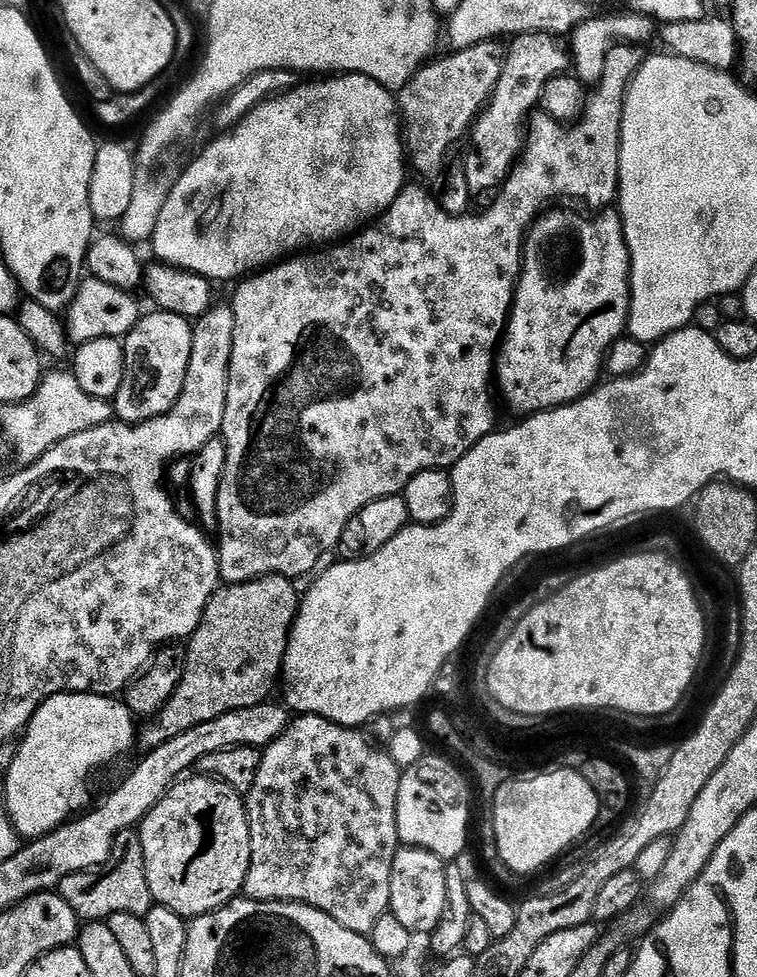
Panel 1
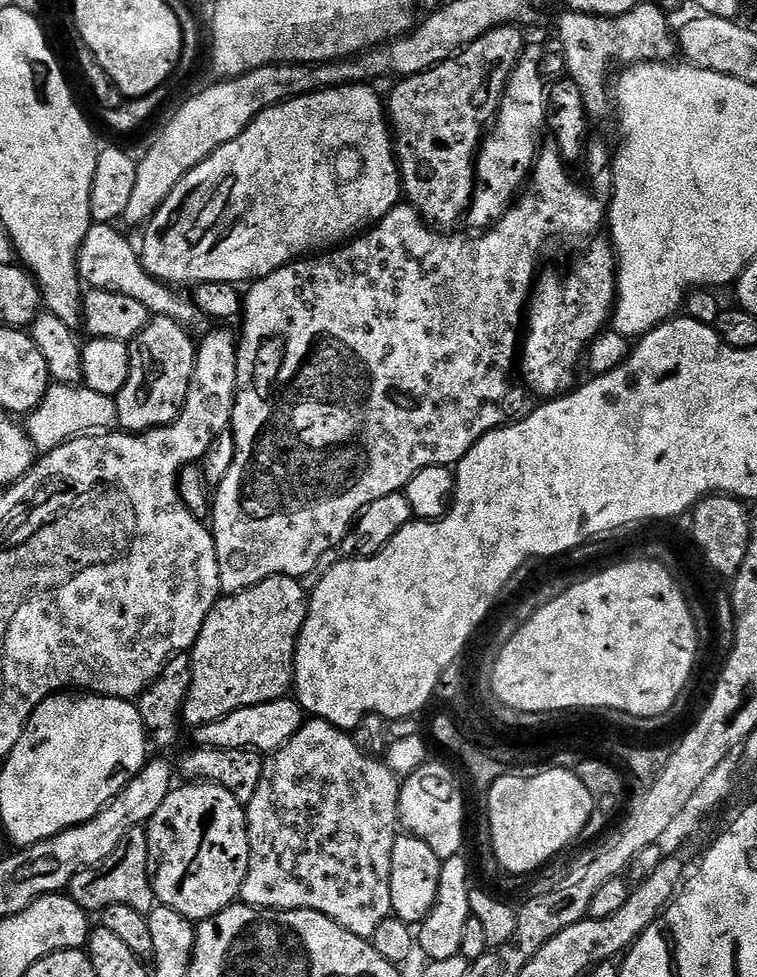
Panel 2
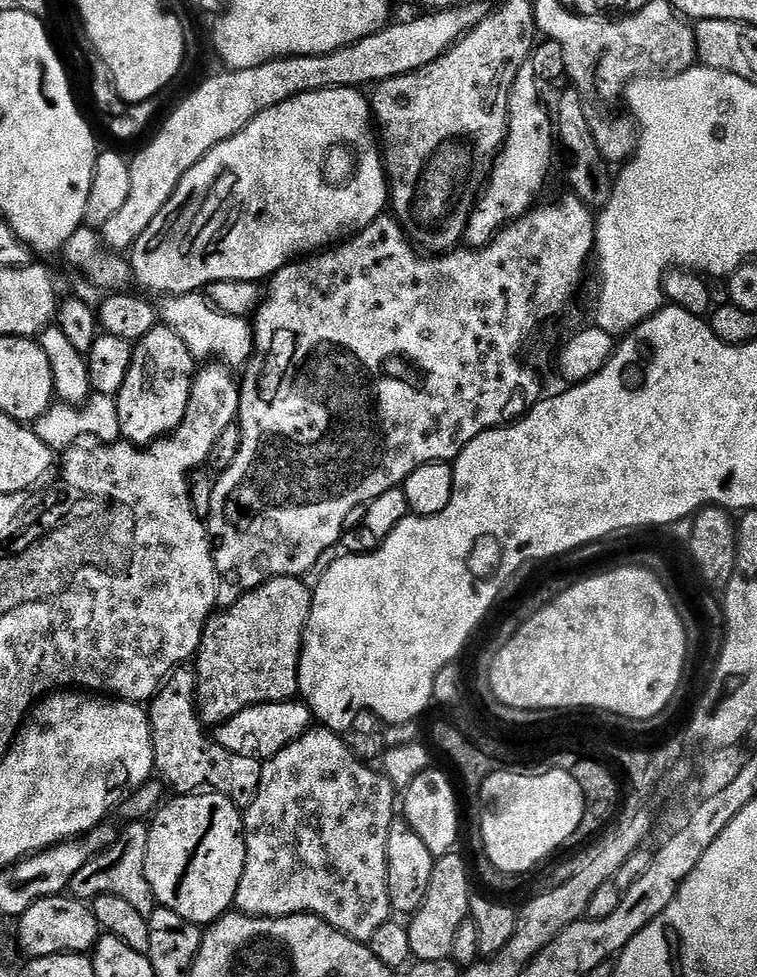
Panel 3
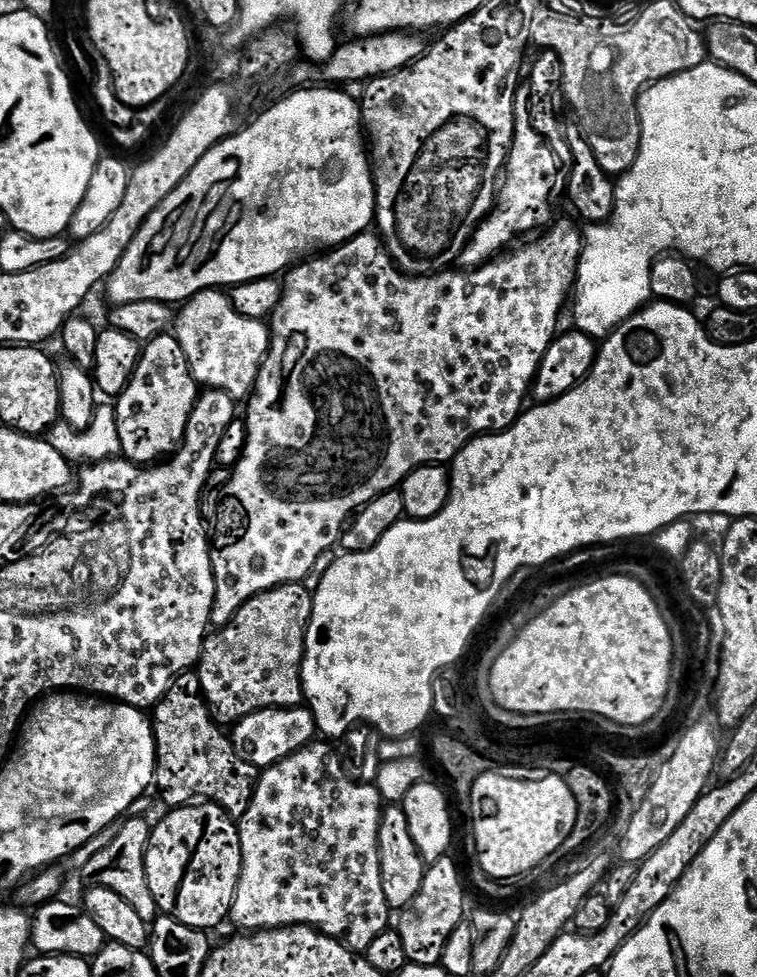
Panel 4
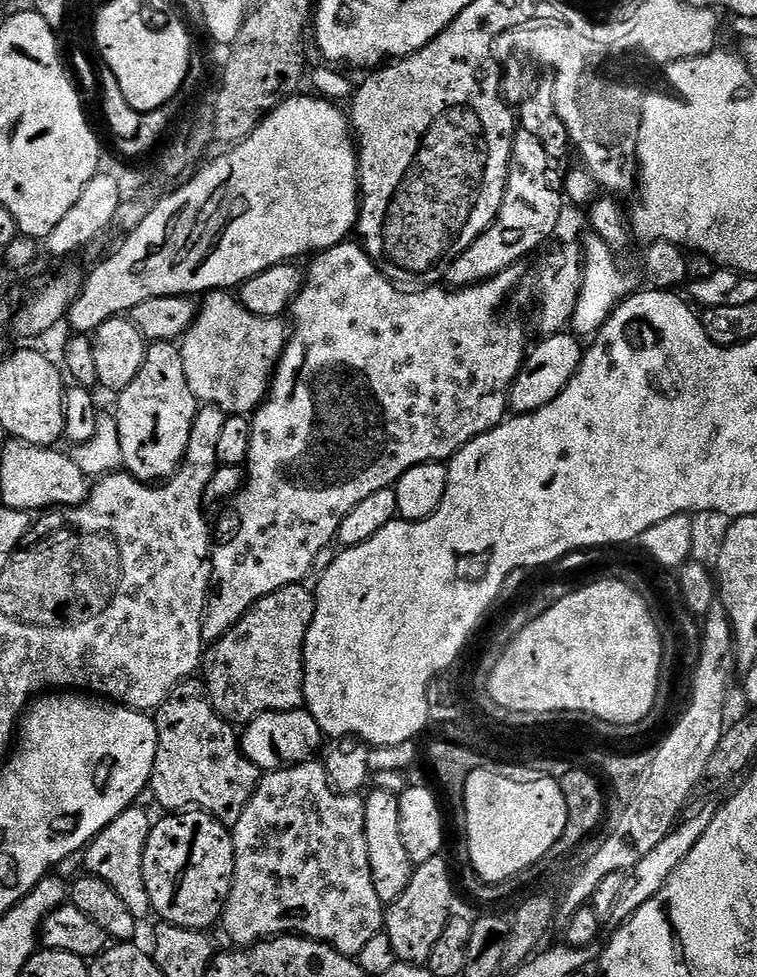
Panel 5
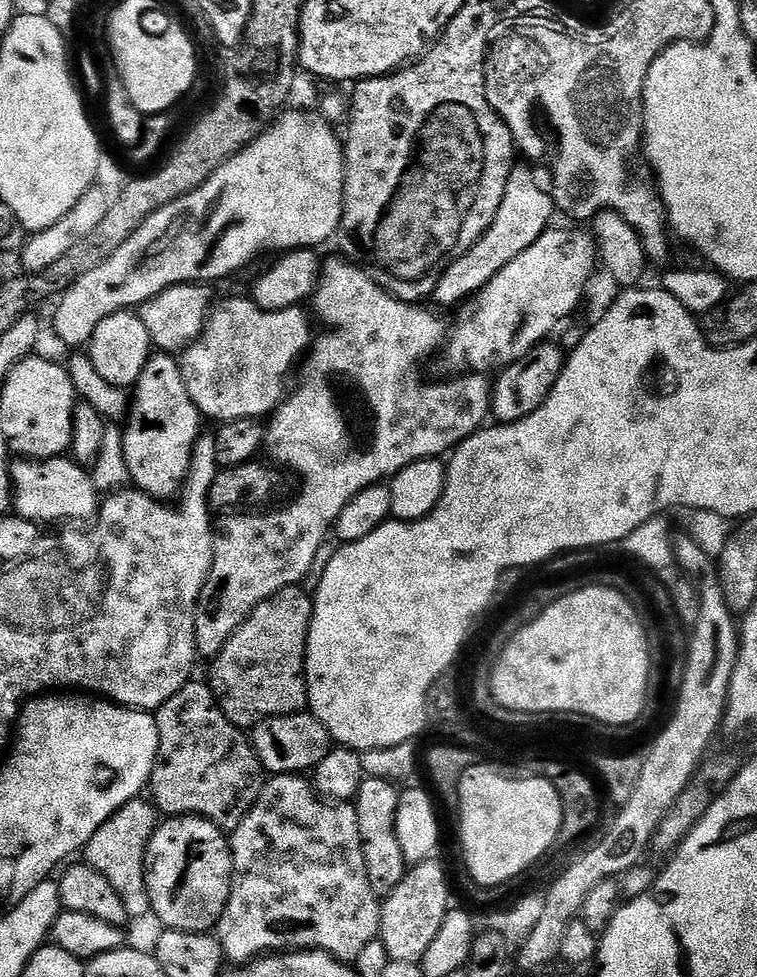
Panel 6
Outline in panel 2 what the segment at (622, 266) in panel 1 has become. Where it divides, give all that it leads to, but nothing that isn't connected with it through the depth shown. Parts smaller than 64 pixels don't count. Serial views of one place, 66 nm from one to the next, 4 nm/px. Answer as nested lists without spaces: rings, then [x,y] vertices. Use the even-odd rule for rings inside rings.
[[[607,239],[595,240],[561,280],[541,275],[530,297],[526,331],[518,352],[518,372],[524,375],[530,391],[544,396],[540,398],[555,398],[573,387],[575,368],[579,364],[581,367],[588,345],[609,323],[616,302],[616,256]]]

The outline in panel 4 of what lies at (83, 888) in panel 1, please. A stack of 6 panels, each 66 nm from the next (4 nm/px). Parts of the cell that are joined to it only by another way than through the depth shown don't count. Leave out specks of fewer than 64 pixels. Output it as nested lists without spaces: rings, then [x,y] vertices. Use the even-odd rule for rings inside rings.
[[[127,820],[119,825],[120,833],[101,852],[94,853],[85,862],[84,876],[91,887],[114,890],[114,894],[126,898],[126,902],[130,902],[132,909],[138,913],[138,918],[151,922],[158,915],[154,894],[150,894],[146,878],[146,850],[148,840],[152,837],[152,828],[144,820]]]

